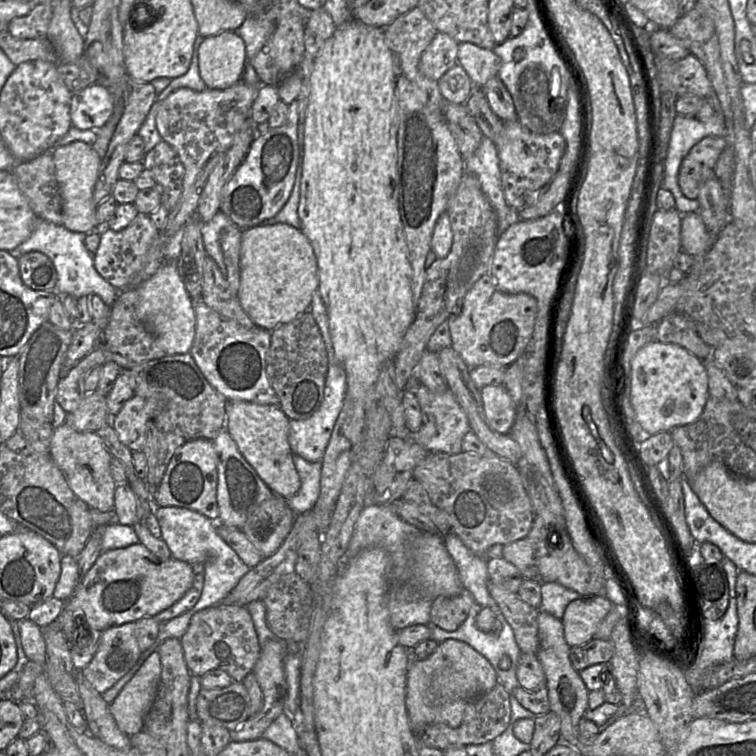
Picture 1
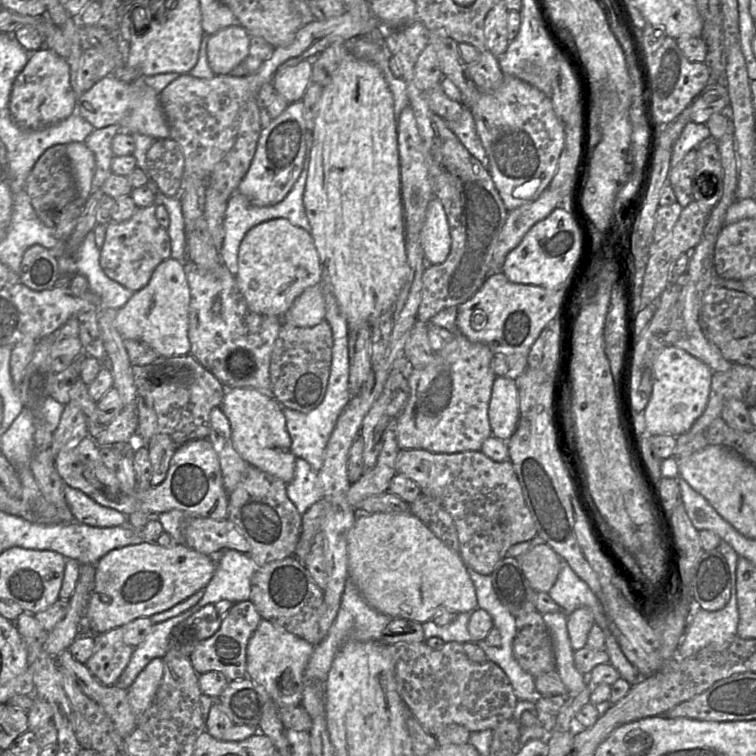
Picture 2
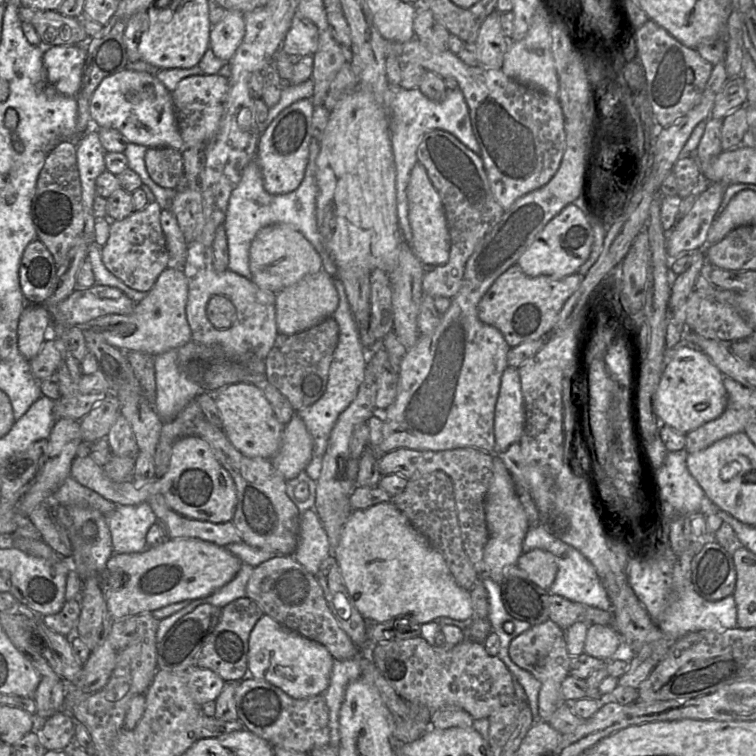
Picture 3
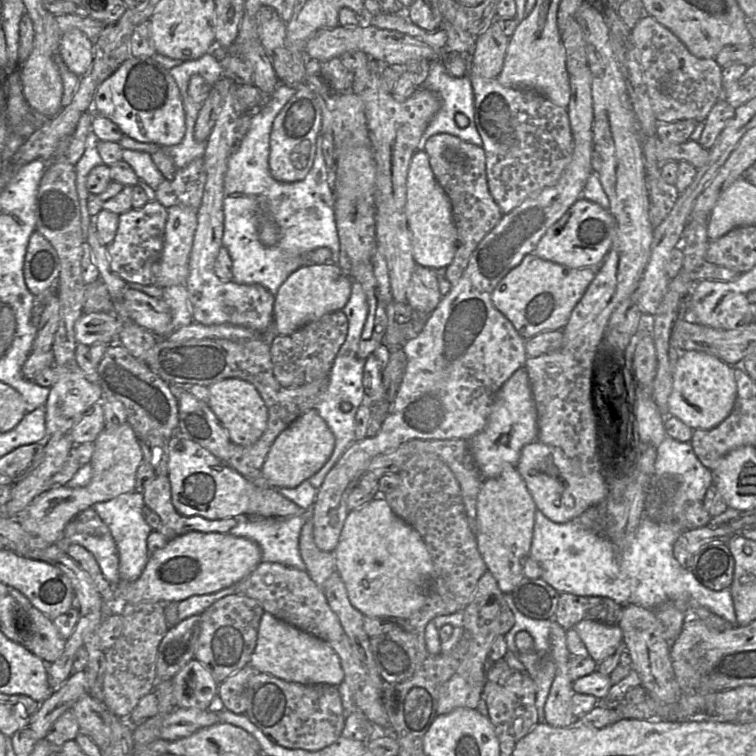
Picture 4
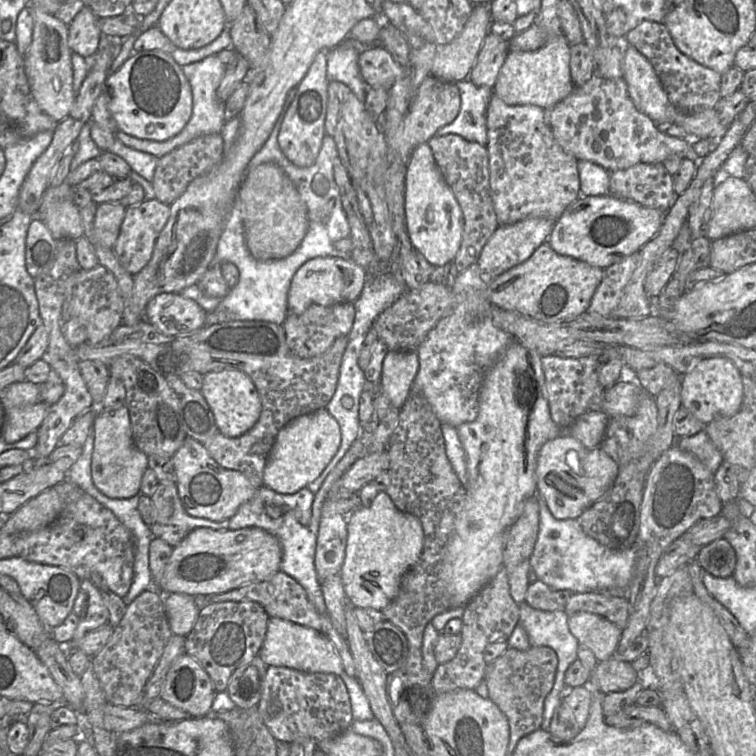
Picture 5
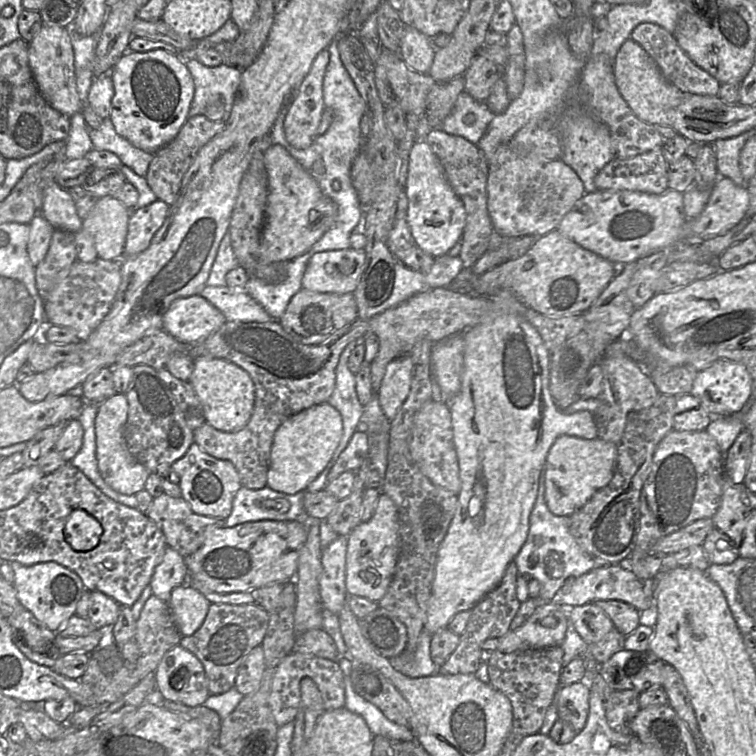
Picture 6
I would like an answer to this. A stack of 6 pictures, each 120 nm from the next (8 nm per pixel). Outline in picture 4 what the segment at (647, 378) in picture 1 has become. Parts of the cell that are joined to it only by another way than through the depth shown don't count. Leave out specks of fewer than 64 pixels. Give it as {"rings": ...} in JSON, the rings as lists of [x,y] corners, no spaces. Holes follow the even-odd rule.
{"rings":[[[682,352],[675,365],[668,414],[677,417],[693,430],[712,429],[731,413],[737,397],[734,367],[711,354]]]}

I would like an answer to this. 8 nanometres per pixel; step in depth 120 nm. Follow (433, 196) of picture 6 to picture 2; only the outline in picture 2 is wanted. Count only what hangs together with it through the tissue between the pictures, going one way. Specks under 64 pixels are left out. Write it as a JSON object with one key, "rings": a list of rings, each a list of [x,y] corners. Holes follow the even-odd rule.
{"rings":[[[435,197],[427,208],[421,244],[425,258],[433,265],[445,262],[450,253],[451,236],[447,216],[442,203]]]}

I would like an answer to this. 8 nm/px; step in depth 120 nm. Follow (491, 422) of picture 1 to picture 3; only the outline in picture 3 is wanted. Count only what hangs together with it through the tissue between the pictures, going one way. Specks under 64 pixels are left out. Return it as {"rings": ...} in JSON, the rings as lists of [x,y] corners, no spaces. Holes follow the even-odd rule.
{"rings":[[[507,367],[500,380],[499,393],[494,411],[493,453],[504,452],[511,444],[519,442],[525,425],[525,408],[518,368]]]}

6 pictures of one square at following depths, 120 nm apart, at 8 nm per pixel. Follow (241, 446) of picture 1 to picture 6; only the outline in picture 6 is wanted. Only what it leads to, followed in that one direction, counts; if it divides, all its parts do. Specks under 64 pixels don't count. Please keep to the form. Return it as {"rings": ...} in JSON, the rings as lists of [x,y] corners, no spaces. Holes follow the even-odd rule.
{"rings":[[[197,357],[188,382],[202,403],[206,423],[215,429],[233,432],[250,420],[255,403],[255,385],[250,375],[238,365],[221,358]]]}

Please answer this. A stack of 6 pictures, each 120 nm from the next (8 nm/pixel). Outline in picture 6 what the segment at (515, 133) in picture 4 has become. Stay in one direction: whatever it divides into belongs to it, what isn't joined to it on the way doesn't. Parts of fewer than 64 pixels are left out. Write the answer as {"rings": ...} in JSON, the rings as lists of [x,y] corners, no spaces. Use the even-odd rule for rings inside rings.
{"rings":[[[502,144],[488,163],[487,212],[493,231],[504,237],[541,237],[557,229],[563,217],[585,194],[583,184],[576,173],[563,161],[536,161],[516,154],[509,144]]]}

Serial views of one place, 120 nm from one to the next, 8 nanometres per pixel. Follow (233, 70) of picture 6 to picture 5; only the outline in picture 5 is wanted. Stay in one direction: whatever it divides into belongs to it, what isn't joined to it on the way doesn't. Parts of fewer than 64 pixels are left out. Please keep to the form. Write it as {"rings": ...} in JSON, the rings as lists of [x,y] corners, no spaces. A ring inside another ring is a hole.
{"rings":[[[209,56],[201,61],[191,63],[182,67],[182,71],[188,80],[192,91],[192,113],[183,128],[176,136],[166,141],[153,141],[133,137],[118,130],[115,134],[124,145],[134,150],[151,154],[157,159],[162,158],[178,147],[204,135],[221,133],[224,144],[224,155],[232,147],[240,128],[240,118],[234,117],[225,121],[225,103],[217,97],[216,91],[225,74],[225,69],[217,56]]]}

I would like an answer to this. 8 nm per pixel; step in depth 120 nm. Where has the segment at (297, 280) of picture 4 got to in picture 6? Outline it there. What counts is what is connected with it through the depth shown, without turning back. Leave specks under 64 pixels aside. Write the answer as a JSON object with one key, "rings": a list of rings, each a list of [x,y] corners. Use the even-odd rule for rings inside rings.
{"rings":[[[349,247],[314,254],[308,261],[302,277],[302,288],[322,293],[353,293],[363,272],[366,254],[363,249]]]}

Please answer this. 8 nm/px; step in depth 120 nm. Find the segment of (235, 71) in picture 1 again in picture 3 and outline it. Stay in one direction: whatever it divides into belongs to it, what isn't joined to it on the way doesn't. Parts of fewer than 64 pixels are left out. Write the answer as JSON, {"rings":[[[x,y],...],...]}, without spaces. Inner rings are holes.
{"rings":[[[227,10],[223,18],[211,29],[209,47],[217,58],[228,63],[241,44],[244,35],[244,14]]]}

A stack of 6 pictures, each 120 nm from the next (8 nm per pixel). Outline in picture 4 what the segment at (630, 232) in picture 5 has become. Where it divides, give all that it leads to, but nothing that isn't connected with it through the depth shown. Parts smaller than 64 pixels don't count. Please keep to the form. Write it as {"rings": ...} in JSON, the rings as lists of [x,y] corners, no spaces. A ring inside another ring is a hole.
{"rings":[[[580,197],[539,240],[534,253],[541,259],[571,268],[591,268],[597,272],[611,248],[614,218],[600,205]]]}

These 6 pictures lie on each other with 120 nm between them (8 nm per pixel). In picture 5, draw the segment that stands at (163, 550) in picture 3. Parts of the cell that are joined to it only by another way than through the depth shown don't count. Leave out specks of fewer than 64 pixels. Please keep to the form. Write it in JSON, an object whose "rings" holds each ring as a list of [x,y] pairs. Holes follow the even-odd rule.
{"rings":[[[199,527],[173,548],[158,590],[165,594],[180,592],[193,596],[220,594],[270,578],[281,570],[281,561],[282,548],[278,538],[262,528],[216,530]]]}

